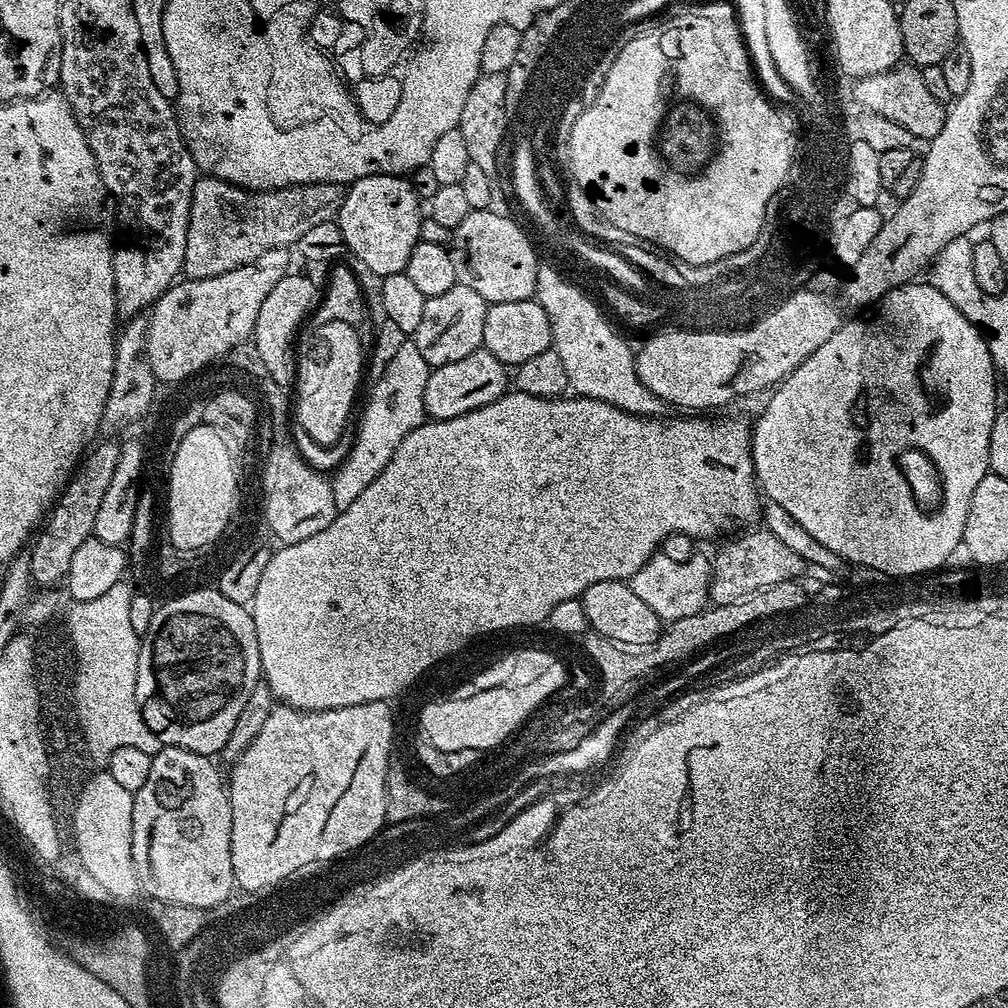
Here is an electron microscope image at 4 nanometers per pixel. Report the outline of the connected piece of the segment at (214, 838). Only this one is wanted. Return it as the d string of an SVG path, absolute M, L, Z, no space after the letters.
M161 747L160 751L152 757L150 775L146 777L142 790L133 795L133 862L134 870L137 871L137 880L140 883L139 891L145 897L161 900L164 903L177 904L178 906L190 906L200 908L216 908L218 902L226 902L236 888L234 878L234 866L230 862L230 842L232 841L232 798L229 789L226 787L226 780L220 777L216 769L217 761L211 756L194 754L190 750L181 748Z

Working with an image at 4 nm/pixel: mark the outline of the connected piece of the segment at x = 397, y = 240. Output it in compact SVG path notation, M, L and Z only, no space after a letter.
M374 174L347 185L344 194L338 217L344 247L349 253L353 252L376 278L405 271L414 246L421 241L422 200L416 197L408 180L411 179L404 176Z

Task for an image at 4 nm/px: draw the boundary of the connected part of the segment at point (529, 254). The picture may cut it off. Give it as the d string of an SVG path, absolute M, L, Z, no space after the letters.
M474 210L450 232L450 251L457 281L478 290L489 304L522 302L535 297L540 264L528 236L508 216L497 210Z

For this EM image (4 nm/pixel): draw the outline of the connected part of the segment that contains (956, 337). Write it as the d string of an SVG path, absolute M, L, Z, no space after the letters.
M909 282L901 288L890 290L879 305L880 316L873 320L845 319L840 329L802 366L798 366L784 380L776 385L764 413L756 420L756 428L751 429L750 443L752 461L756 467L756 478L763 495L771 503L782 506L810 538L822 542L826 550L840 556L841 561L861 564L864 568L873 568L873 573L888 578L915 578L919 572L932 572L943 569L948 559L961 547L966 530L966 514L970 514L970 498L974 498L974 489L984 476L989 475L988 451L990 450L990 430L998 411L996 404L996 380L998 373L990 358L985 333L972 324L932 284L927 282Z

